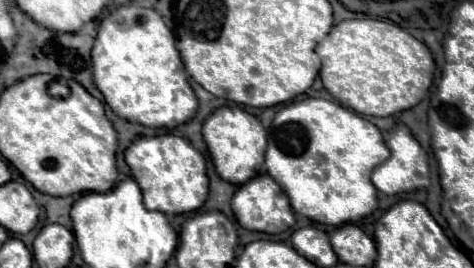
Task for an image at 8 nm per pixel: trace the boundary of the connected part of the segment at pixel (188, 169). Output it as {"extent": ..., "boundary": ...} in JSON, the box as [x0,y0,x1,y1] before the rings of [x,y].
{"extent":[126,135,208,215],"boundary":[[[156,135],[156,137],[138,137],[126,151],[126,163],[132,171],[132,177],[142,189],[144,205],[152,211],[166,215],[180,215],[196,211],[204,205],[208,197],[208,177],[206,161],[192,147],[190,141],[178,135]]]}

